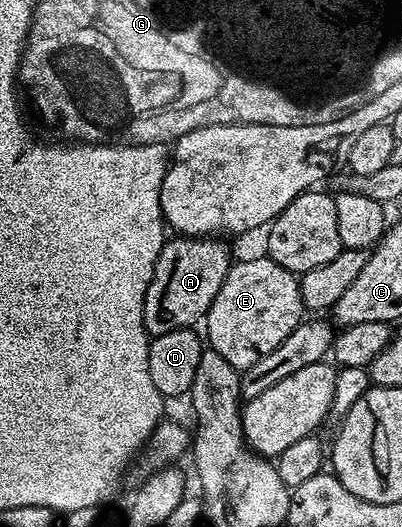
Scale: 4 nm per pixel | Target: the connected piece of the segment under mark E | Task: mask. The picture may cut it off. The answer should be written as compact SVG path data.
M267 257L244 259L241 263L239 260L233 262L232 268L226 273L226 281L222 281L222 289L218 289L218 297L214 297L208 310L206 343L243 373L277 349L305 315L306 308L297 276Z

